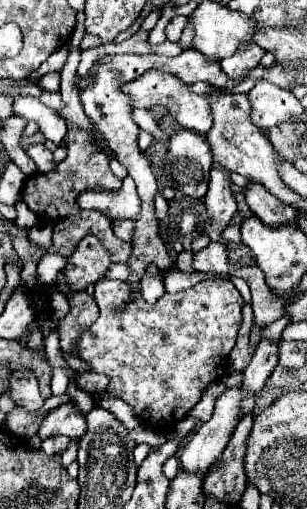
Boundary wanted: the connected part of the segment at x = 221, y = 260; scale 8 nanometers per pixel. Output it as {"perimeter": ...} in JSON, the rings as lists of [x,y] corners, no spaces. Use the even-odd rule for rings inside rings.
{"perimeter":[[[210,242],[204,250],[200,250],[200,252],[194,254],[192,268],[194,270],[214,270],[214,272],[226,276],[230,270],[234,270],[238,266],[232,266],[228,262],[228,250],[226,250],[224,244]]]}

